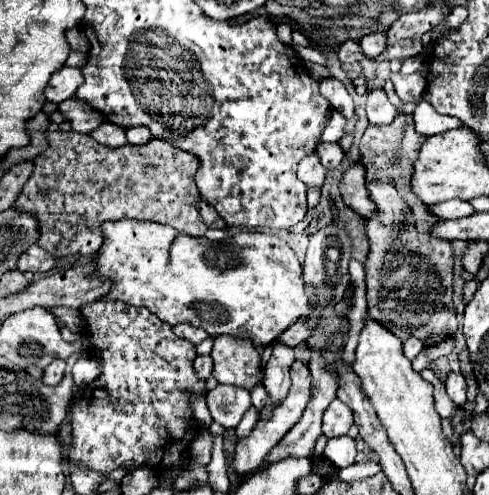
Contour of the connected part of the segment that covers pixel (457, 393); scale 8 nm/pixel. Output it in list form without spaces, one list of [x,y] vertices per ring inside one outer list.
[[[450,372],[446,378],[446,388],[448,388],[448,396],[454,400],[454,404],[458,408],[462,408],[466,404],[466,380],[460,372]]]

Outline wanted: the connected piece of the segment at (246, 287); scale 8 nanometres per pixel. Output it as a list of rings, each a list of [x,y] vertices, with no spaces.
[[[116,220],[102,224],[104,242],[96,252],[94,274],[112,282],[106,300],[120,300],[128,306],[146,306],[160,320],[170,326],[188,322],[204,328],[210,336],[230,334],[236,338],[250,338],[254,346],[274,342],[290,324],[302,316],[310,316],[310,304],[304,296],[302,268],[294,250],[274,234],[260,234],[260,244],[234,246],[232,242],[214,242],[208,238],[194,238],[158,222]]]

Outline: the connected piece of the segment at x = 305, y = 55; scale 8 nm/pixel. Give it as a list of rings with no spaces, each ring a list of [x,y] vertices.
[[[296,46],[294,48],[296,50],[296,54],[304,60],[304,62],[316,62],[316,64],[322,64],[322,66],[326,66],[326,60],[324,60],[324,56],[322,56],[322,52],[314,52],[314,48],[304,48],[304,46]]]

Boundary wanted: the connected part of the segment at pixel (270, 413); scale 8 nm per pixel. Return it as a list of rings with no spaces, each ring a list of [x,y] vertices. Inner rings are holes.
[[[296,360],[290,368],[290,378],[292,378],[292,386],[290,386],[290,392],[288,392],[286,400],[282,400],[280,404],[270,404],[270,400],[268,400],[264,404],[264,408],[260,410],[260,412],[266,412],[266,416],[260,416],[260,420],[256,422],[252,432],[236,442],[236,452],[234,452],[234,458],[232,458],[234,474],[244,476],[244,474],[256,472],[262,466],[262,462],[266,460],[266,456],[270,454],[270,450],[278,444],[278,440],[282,440],[282,436],[286,436],[286,432],[300,420],[300,416],[302,416],[302,412],[308,404],[308,398],[310,398],[310,372],[308,372],[308,366],[300,360]]]

